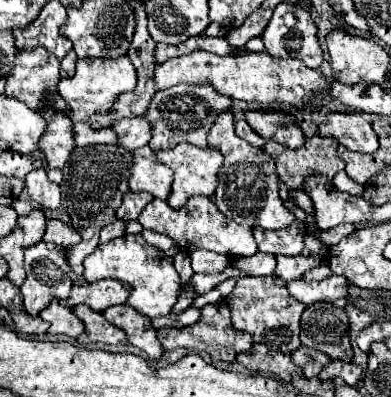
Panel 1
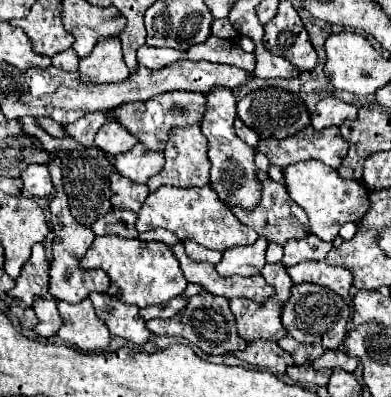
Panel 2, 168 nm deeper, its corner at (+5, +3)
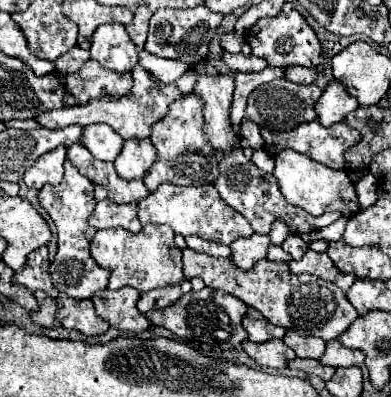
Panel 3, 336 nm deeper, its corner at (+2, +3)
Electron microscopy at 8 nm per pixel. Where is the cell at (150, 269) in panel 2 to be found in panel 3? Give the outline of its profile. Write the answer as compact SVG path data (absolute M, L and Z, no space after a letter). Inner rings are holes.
M149 224L139 234L131 234L121 228L97 230L91 240L91 256L101 268L111 270L109 290L131 286L143 294L155 288L175 286L185 280L181 270L181 250L173 244L173 230L159 224Z

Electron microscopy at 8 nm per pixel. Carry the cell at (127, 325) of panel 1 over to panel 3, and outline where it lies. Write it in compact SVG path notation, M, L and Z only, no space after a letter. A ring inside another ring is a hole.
M129 286L121 290L101 290L91 300L97 314L117 330L143 332L151 326L147 316L137 310L139 292L133 292Z

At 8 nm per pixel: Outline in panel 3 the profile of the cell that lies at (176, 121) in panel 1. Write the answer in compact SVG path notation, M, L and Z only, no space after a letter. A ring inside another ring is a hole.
M137 64L137 68L133 68L131 74L133 74L133 92L129 96L123 96L121 100L89 100L89 104L85 104L85 106L67 106L67 108L59 108L53 112L43 112L35 120L45 128L65 128L71 124L89 126L95 122L105 122L125 140L149 138L153 124L157 120L161 120L161 116L165 116L165 112L169 112L169 104L173 100L181 98L183 94L177 92L177 88L173 88L173 84L167 84L165 88L149 88L151 74L145 68L141 68L139 64Z

